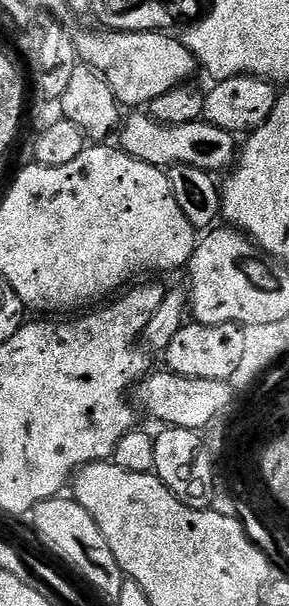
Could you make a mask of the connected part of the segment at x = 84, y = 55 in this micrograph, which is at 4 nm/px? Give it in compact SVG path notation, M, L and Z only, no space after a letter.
M98 31L78 37L78 59L107 79L120 105L150 105L161 94L186 85L195 68L197 72L195 55L183 45L182 39L170 40L170 35L163 32Z

